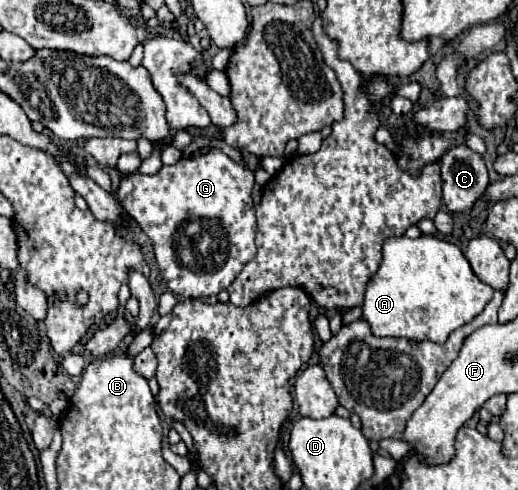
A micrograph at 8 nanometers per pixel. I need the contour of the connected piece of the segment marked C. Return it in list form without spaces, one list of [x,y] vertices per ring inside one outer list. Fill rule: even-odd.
[[[466,144],[452,148],[440,160],[444,204],[450,214],[466,214],[488,188],[484,160]]]

